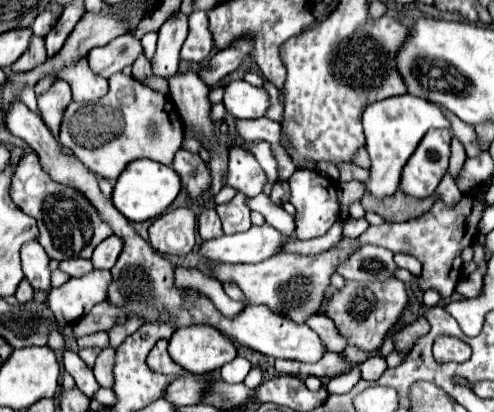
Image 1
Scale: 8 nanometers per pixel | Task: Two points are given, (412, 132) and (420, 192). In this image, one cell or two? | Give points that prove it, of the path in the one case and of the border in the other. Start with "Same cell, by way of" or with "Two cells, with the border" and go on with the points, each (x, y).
Two cells, with the border (399, 190), (402, 169), (404, 165), (407, 165), (412, 153), (415, 153), (416, 149), (419, 148), (423, 138), (431, 130), (437, 128), (451, 130)

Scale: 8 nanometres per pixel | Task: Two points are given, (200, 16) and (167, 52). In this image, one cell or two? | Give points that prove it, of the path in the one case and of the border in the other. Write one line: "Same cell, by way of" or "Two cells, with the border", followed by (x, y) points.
Two cells, with the border (181, 60), (180, 53), (182, 50), (182, 45), (184, 45), (184, 43), (186, 42), (189, 33), (188, 17)

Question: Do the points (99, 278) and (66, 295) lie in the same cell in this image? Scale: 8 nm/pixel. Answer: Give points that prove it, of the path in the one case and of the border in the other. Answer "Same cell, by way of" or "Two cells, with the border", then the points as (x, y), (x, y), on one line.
Same cell, by way of (82, 287)

